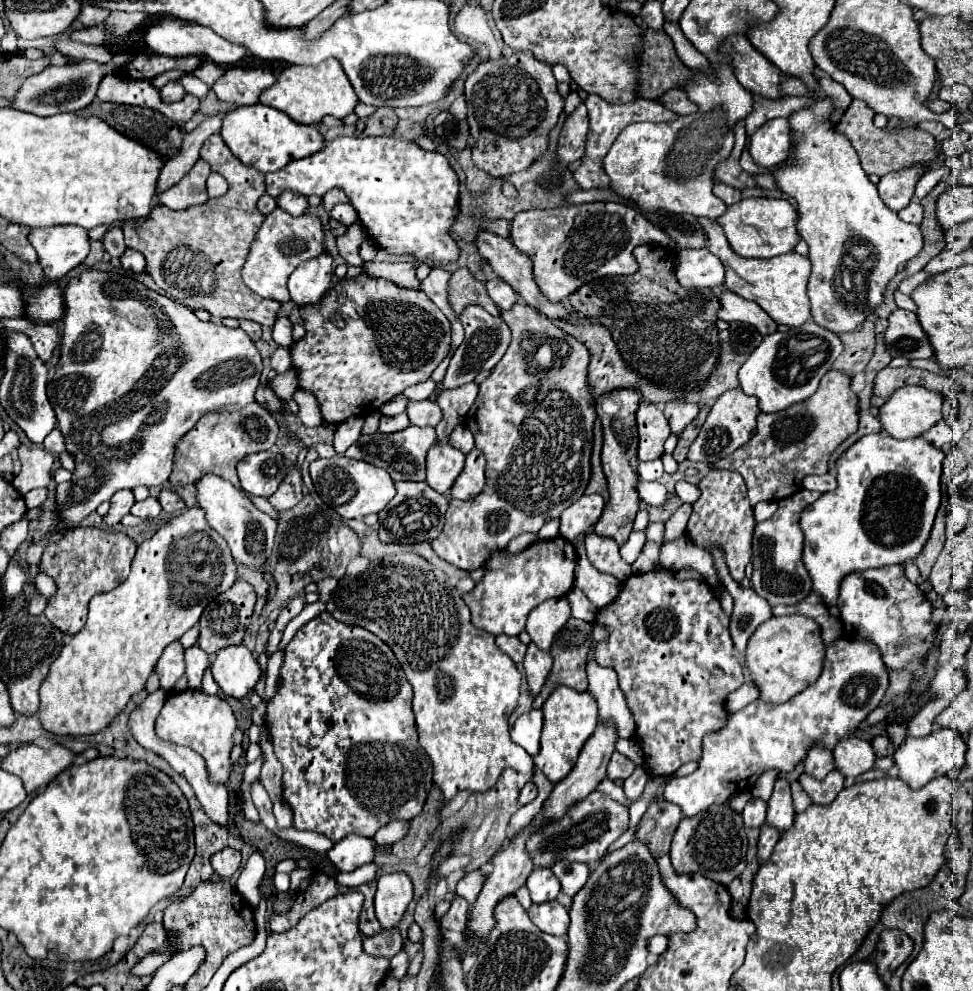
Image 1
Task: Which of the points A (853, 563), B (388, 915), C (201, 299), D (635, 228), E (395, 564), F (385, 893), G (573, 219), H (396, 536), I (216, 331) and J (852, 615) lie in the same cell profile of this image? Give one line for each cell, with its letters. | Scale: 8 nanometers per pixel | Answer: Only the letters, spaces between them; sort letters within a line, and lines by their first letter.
A
B F
C
D G
E
H
I
J

